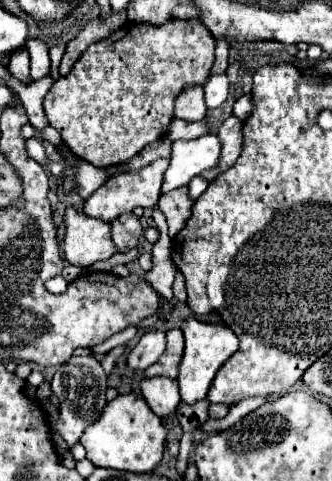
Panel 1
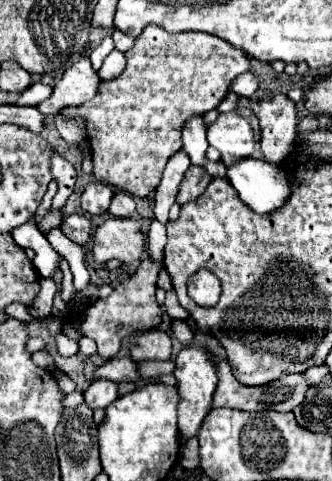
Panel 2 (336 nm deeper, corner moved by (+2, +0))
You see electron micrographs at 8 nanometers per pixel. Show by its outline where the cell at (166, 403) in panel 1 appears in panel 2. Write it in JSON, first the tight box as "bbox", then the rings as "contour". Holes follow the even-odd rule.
{"bbox":[95,358,139,382],"contour":[[[111,358],[101,368],[97,368],[95,378],[107,378],[113,382],[139,382],[139,366],[131,358]]]}

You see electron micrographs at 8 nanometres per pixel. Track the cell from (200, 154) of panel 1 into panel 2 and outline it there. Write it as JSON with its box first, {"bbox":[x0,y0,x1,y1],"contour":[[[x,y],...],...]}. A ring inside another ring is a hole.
{"bbox":[227,160,289,214],"contour":[[[237,160],[237,164],[227,166],[227,176],[241,200],[259,214],[277,210],[289,196],[289,178],[281,166],[265,160]]]}

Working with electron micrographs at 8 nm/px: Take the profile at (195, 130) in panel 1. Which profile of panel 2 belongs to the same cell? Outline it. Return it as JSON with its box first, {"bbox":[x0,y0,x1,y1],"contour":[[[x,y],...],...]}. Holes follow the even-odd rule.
{"bbox":[207,110,253,166],"contour":[[[237,110],[219,114],[215,122],[207,124],[207,142],[221,152],[225,166],[253,154],[253,130]]]}

